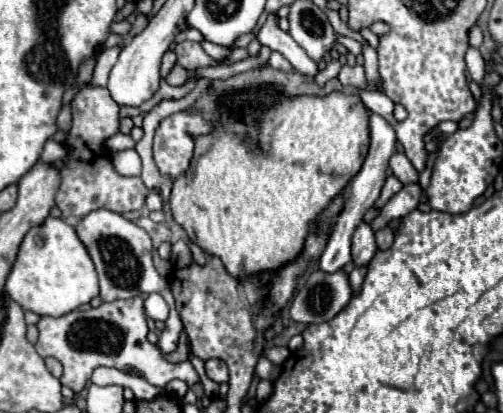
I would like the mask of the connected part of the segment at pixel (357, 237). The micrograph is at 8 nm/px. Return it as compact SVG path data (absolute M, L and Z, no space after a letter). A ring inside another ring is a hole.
M362 221L352 237L352 263L354 263L354 267L366 267L370 263L370 259L374 257L374 253L376 253L374 231L368 223Z

